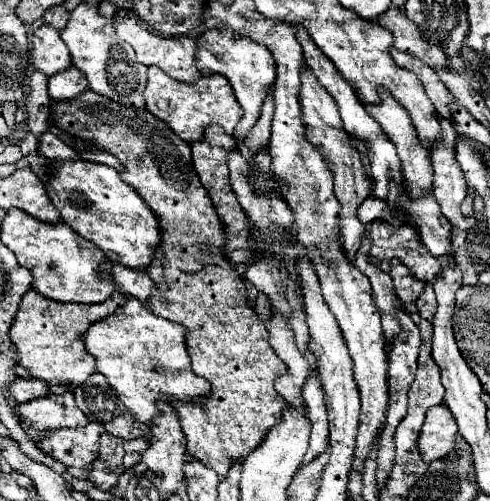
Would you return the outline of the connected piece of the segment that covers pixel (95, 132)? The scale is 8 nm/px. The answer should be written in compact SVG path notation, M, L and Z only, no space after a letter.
M90 89L76 101L52 105L50 121L116 155L126 167L122 177L160 217L164 241L152 269L148 269L148 275L160 289L160 297L148 307L158 317L176 321L188 329L186 345L192 357L192 371L208 379L214 393L196 403L178 403L174 409L180 415L190 455L214 469L220 477L226 477L232 463L244 461L290 407L274 389L274 381L288 373L288 367L270 347L268 329L256 309L250 307L248 289L224 253L226 231L192 167L190 145L180 141L152 113L132 113L132 109L124 109Z

